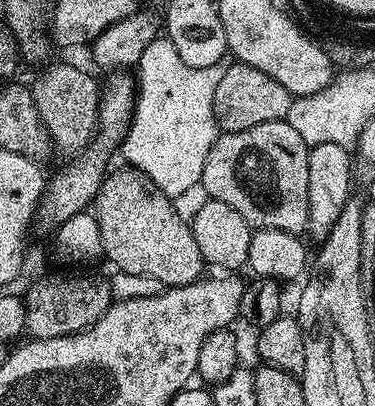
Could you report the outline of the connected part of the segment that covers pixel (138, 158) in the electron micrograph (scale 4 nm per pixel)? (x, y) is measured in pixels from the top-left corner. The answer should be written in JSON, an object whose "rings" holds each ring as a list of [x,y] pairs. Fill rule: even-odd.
{"rings":[[[157,38],[150,42],[134,67],[136,109],[122,141],[122,156],[146,174],[167,196],[179,198],[202,178],[206,154],[218,135],[214,118],[214,90],[222,82],[223,63],[205,68],[186,66],[174,50],[174,42]]]}

